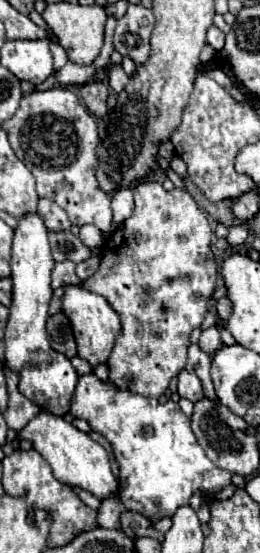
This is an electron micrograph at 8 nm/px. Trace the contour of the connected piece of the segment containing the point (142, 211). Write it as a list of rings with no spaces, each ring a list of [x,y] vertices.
[[[150,180],[134,184],[132,192],[136,200],[134,214],[124,222],[124,226],[116,228],[108,240],[104,240],[100,268],[94,276],[84,280],[84,288],[104,296],[122,320],[122,336],[108,360],[110,380],[116,382],[116,386],[128,386],[132,392],[158,398],[168,390],[170,378],[186,366],[190,332],[202,324],[208,310],[218,278],[218,264],[210,248],[212,228],[208,218],[188,192],[178,188],[166,192],[160,184]]]

